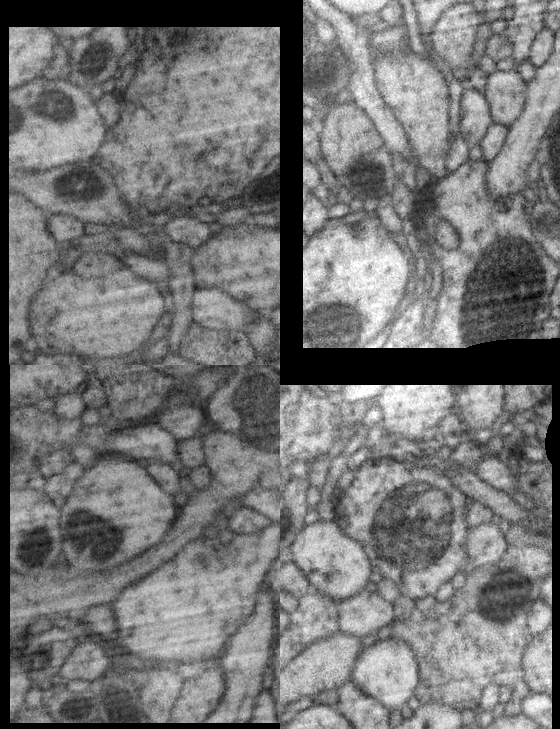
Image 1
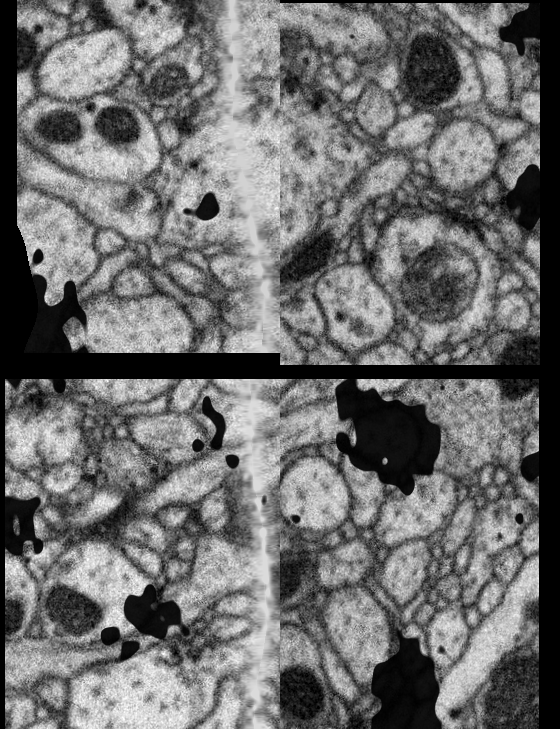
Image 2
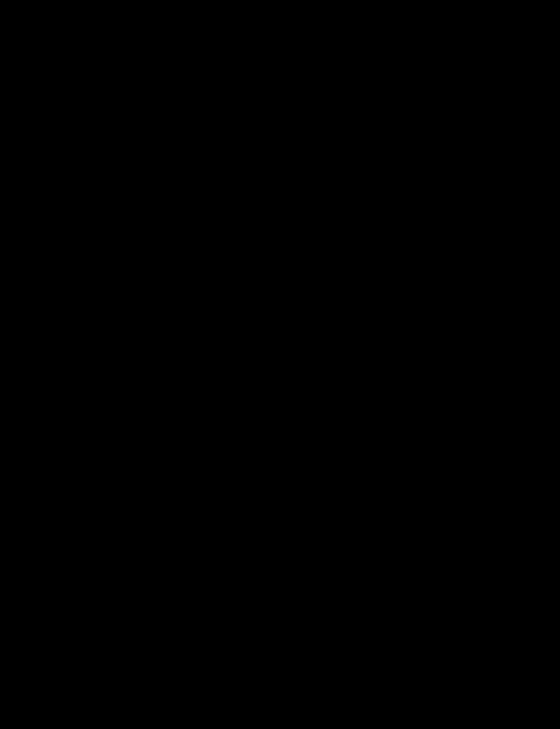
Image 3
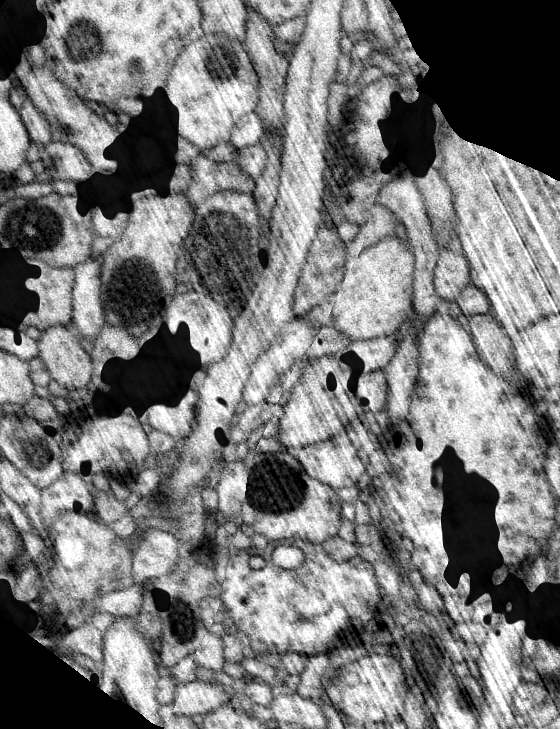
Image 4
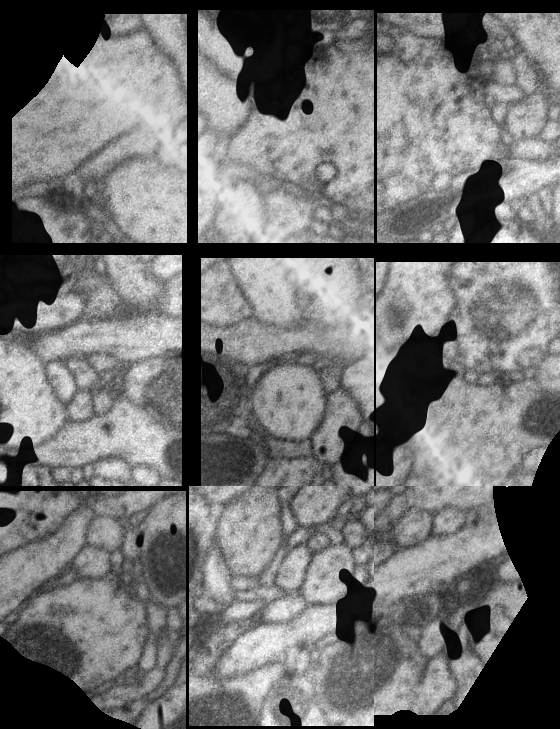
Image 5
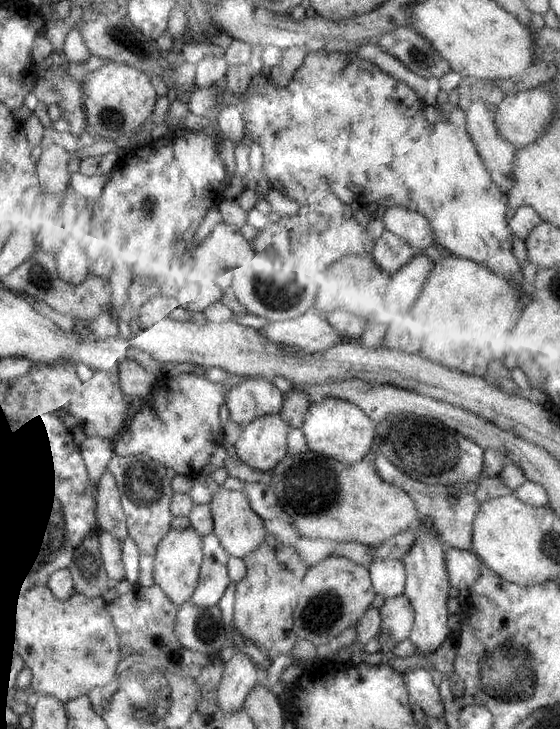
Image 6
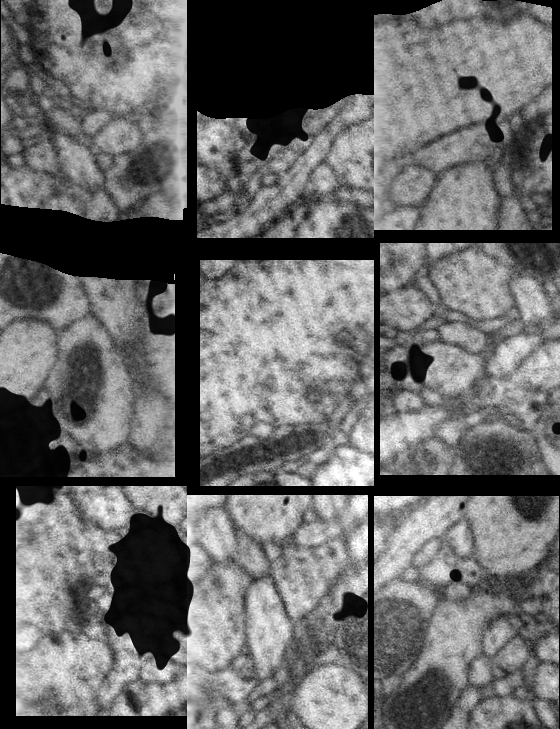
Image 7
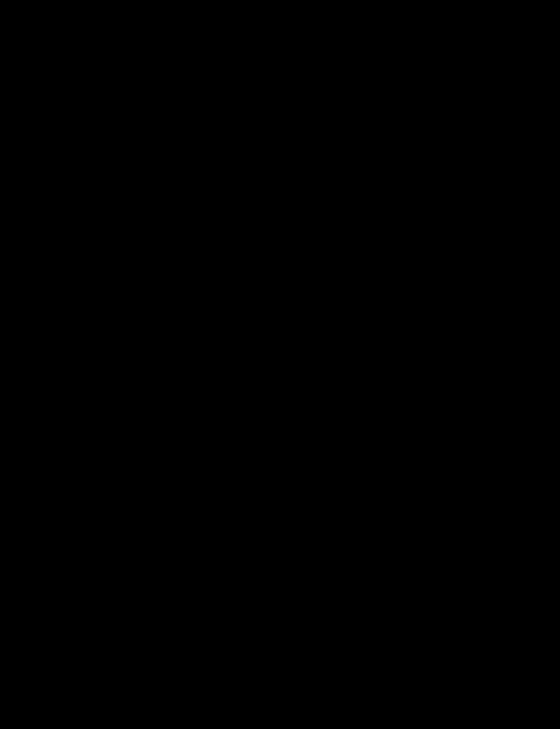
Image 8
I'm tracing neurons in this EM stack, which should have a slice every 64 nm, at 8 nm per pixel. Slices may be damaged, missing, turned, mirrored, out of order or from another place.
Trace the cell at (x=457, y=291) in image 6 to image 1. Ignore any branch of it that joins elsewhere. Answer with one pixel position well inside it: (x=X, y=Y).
(x=110, y=316)

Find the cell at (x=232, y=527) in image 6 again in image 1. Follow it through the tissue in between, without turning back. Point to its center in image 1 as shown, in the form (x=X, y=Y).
(x=453, y=38)

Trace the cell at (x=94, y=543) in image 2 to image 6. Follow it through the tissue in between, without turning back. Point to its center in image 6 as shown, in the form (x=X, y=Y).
(x=523, y=544)

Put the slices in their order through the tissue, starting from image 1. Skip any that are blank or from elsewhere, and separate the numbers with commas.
1, 2, 5, 7, 4, 6

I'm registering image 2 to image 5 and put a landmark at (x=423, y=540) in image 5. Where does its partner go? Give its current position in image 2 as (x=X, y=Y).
(x=522, y=570)

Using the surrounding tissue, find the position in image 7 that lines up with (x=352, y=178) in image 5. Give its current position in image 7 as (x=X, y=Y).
(x=331, y=362)

